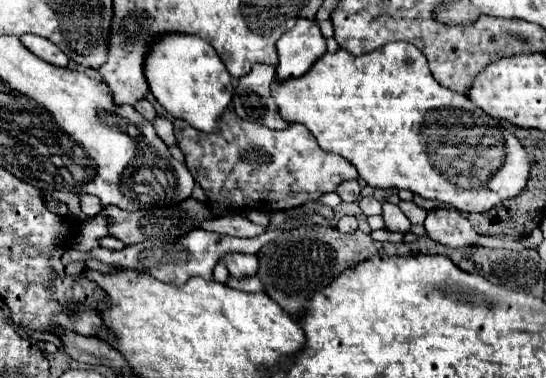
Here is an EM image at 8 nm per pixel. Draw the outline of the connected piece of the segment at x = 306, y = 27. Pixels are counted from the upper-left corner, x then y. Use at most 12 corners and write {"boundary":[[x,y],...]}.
{"boundary":[[298,19],[278,39],[278,81],[306,73],[326,53],[318,23]]}

